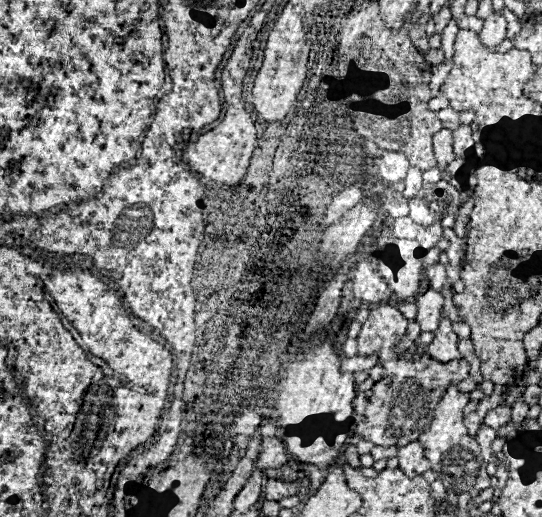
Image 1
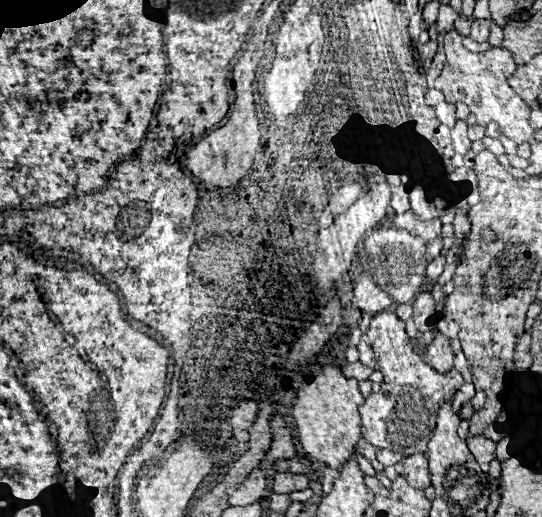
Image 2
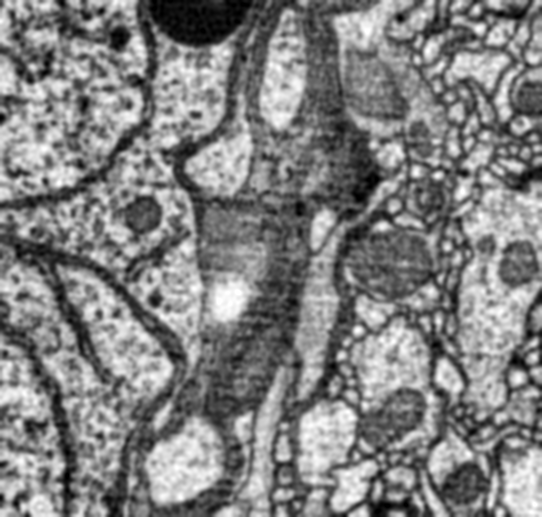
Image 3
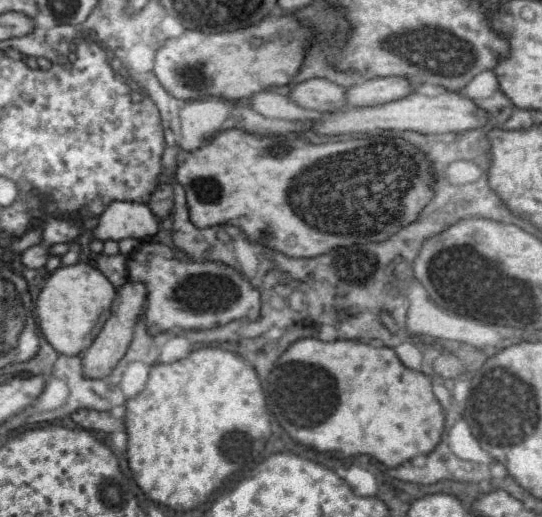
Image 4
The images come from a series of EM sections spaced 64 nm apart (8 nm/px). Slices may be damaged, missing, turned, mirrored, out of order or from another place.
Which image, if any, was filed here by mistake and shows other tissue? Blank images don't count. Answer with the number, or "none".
4

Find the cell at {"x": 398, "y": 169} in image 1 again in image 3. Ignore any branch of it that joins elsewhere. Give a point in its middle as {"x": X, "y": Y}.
{"x": 393, "y": 153}

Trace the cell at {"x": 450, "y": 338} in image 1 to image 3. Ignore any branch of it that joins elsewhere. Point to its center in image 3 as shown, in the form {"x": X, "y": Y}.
{"x": 448, "y": 378}

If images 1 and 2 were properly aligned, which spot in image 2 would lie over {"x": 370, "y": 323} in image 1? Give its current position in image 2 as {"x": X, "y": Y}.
{"x": 372, "y": 328}

